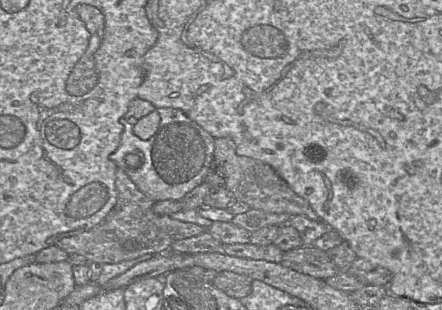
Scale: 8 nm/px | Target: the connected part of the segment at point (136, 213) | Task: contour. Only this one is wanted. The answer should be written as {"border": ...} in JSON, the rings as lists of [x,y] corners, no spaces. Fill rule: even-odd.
{"border":[[[117,169],[115,177],[117,201],[106,217],[96,226],[82,232],[62,235],[56,246],[68,254],[78,254],[85,257],[89,262],[101,264],[116,264],[127,260],[139,258],[145,254],[160,254],[170,250],[174,241],[197,236],[205,231],[198,224],[183,222],[168,215],[157,215],[153,206],[155,201],[144,194],[122,169]]]}

